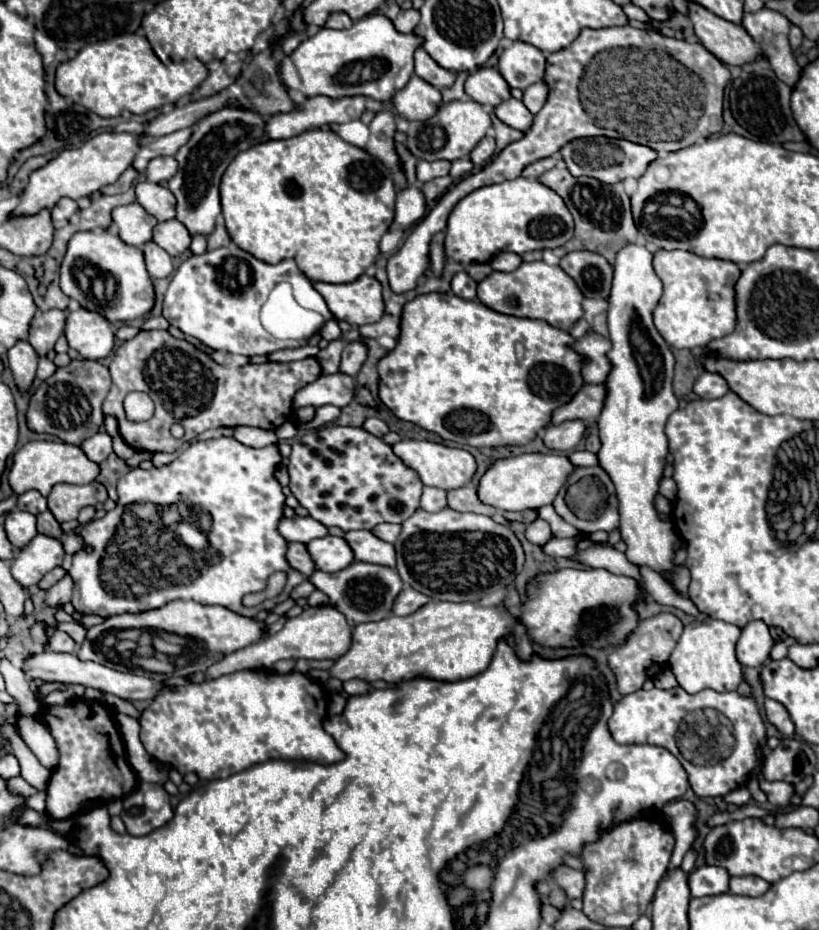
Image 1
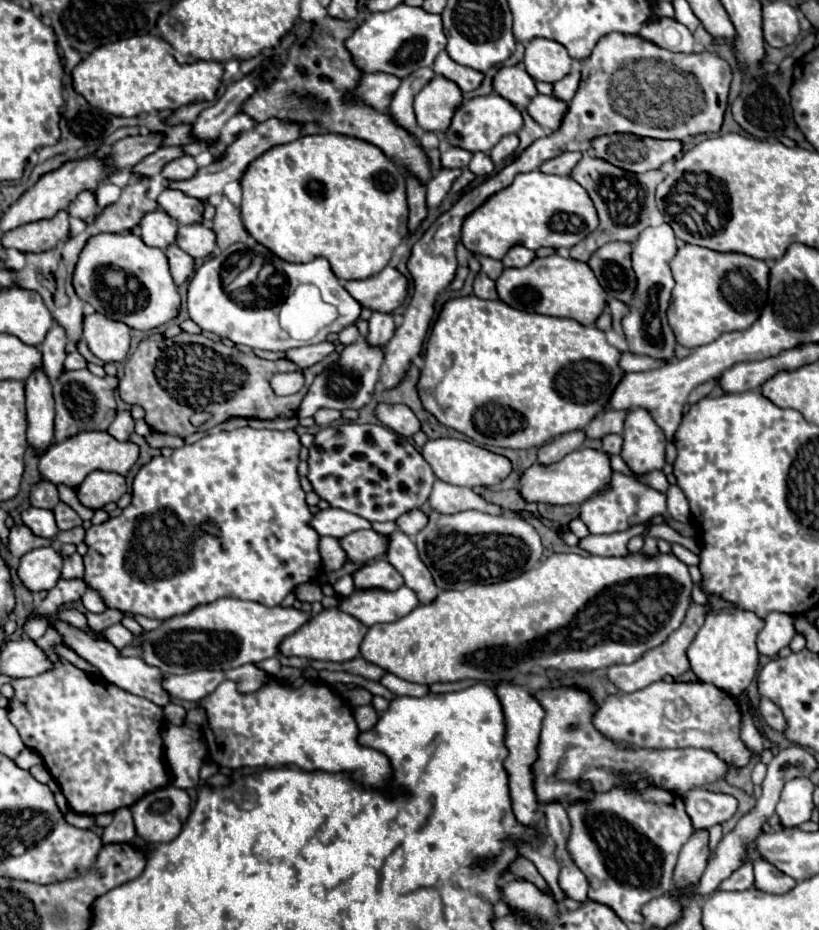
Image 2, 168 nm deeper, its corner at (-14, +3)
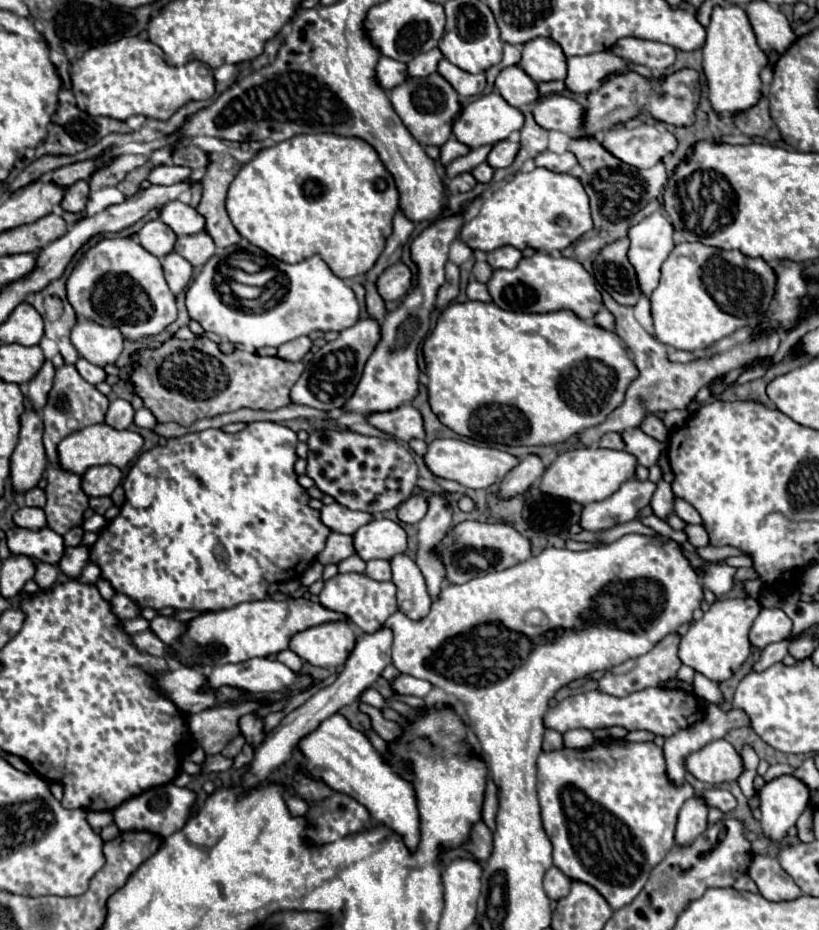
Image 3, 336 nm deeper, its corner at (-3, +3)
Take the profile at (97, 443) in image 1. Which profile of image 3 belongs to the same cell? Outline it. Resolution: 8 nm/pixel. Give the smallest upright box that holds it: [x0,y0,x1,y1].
[105,398,135,430]

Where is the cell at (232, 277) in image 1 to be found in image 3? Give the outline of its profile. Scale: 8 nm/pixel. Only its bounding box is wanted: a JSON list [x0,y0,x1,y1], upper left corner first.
[187,250,361,350]

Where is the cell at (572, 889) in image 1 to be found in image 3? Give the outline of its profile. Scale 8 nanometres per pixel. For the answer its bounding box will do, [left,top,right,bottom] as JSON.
[543,866,569,900]

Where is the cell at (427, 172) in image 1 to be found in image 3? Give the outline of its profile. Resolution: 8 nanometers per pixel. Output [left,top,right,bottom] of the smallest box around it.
[441,136,471,166]

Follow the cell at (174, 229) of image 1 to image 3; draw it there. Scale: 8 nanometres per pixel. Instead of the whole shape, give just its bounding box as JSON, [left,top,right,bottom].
[175,232,215,268]

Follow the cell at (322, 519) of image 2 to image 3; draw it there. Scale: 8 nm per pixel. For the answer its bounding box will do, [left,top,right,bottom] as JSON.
[321,502,375,534]

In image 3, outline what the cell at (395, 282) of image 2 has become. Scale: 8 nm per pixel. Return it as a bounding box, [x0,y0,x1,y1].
[377,262,411,300]

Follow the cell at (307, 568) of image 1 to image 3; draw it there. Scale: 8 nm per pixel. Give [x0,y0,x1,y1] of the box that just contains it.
[317,532,355,566]

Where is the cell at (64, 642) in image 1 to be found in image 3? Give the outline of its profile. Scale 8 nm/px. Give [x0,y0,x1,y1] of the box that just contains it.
[111,594,141,620]

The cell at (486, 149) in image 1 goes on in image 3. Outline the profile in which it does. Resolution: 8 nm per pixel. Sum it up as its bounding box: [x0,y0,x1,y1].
[487,140,519,168]

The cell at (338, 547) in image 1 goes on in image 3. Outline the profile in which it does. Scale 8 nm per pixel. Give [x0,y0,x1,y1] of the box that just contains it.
[355,518,407,562]

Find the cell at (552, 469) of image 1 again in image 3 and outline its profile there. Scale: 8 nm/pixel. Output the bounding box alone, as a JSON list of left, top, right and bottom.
[541,448,637,504]

